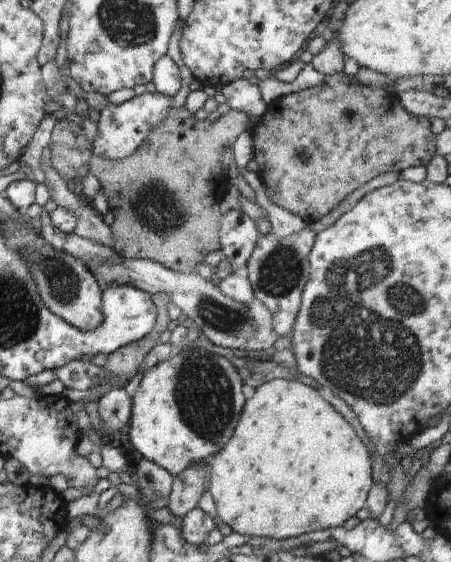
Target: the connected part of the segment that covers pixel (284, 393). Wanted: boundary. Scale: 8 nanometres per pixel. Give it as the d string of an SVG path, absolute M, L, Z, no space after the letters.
M286 379L261 383L252 398L246 399L239 420L228 446L208 462L209 491L218 521L228 524L234 533L278 541L298 538L314 530L342 527L367 504L374 485L371 456L350 423L314 387Z

